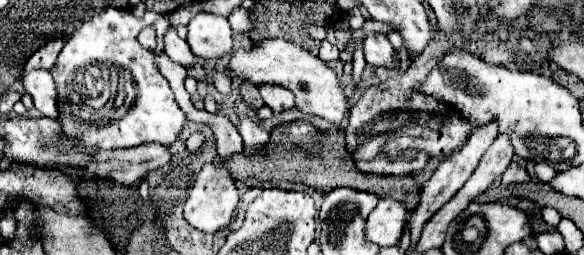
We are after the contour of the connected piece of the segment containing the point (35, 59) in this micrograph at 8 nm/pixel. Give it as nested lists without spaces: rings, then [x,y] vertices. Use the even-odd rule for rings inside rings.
[[[54,38],[52,42],[46,42],[40,50],[36,50],[36,52],[30,56],[30,60],[26,62],[24,70],[26,70],[26,72],[28,72],[28,70],[34,70],[34,68],[50,70],[50,68],[54,66],[60,50],[62,50],[62,44],[64,44],[62,38]]]

